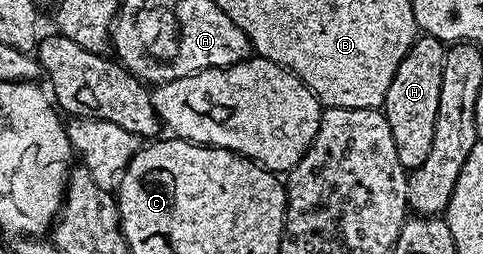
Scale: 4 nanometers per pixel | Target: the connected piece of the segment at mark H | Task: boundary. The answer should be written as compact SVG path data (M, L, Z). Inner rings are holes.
M422 36L406 53L404 60L396 68L396 76L392 76L392 84L388 84L388 96L384 103L384 113L388 120L388 128L392 128L392 141L396 143L396 156L400 156L400 164L407 172L412 172L428 160L428 152L432 152L432 138L436 136L436 112L440 108L440 76L444 76L446 67L446 46L437 38Z

